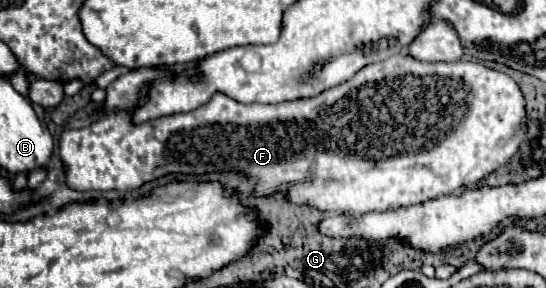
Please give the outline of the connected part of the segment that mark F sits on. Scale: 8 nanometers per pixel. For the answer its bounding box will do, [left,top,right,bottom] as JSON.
[59,55,525,213]

